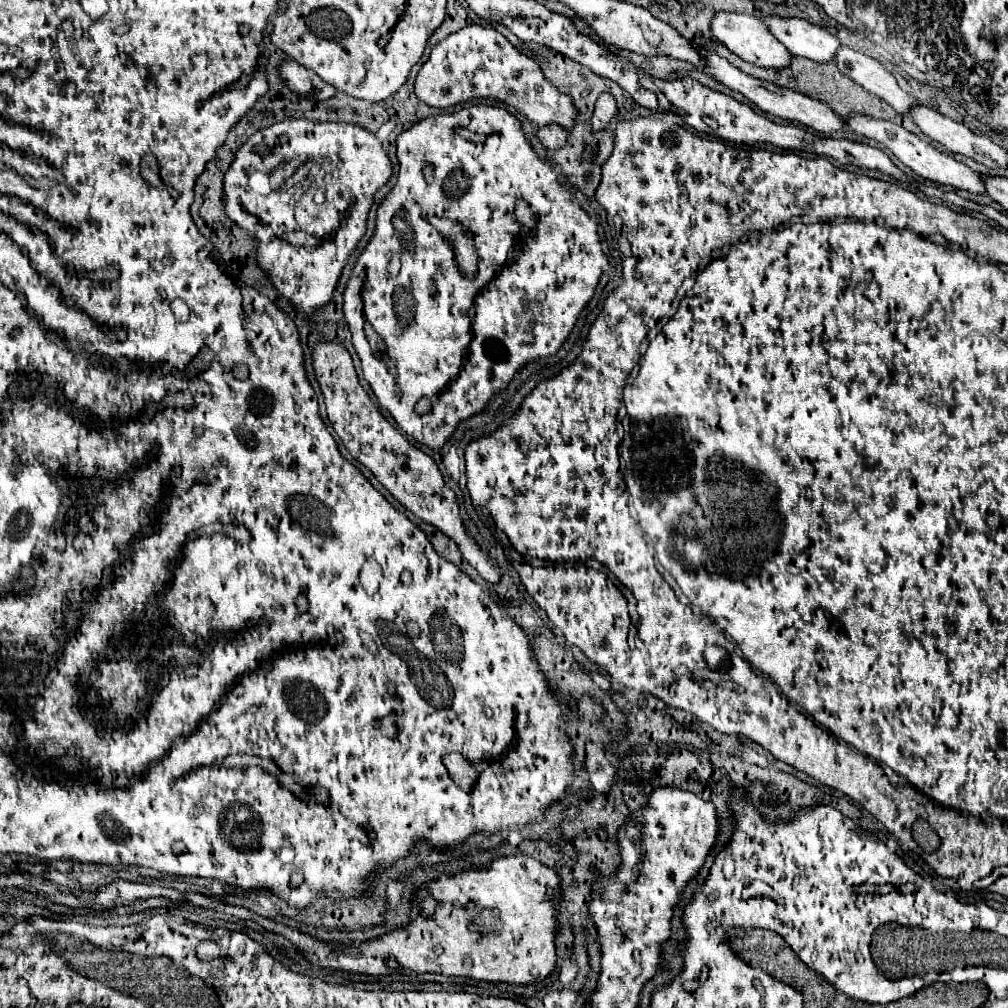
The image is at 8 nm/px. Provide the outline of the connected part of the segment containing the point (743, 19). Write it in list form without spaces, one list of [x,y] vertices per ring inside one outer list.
[[[718,13],[712,19],[712,35],[724,43],[732,53],[736,53],[740,59],[754,63],[758,67],[772,67],[772,69],[784,69],[790,65],[792,55],[790,51],[768,31],[762,19],[752,15],[740,15],[740,13]]]

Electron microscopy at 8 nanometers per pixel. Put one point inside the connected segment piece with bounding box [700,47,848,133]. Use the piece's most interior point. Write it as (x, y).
(779, 102)

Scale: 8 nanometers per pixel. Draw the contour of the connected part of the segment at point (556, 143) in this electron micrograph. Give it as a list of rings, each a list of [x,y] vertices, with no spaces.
[[[540,127],[538,137],[548,149],[560,149],[566,143],[568,133],[564,133],[564,129],[544,129],[544,127]]]

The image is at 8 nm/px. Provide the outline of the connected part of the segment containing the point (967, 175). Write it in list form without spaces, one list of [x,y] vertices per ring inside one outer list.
[[[846,117],[846,121],[848,121],[850,131],[860,133],[860,135],[864,135],[868,139],[876,139],[880,145],[890,149],[904,165],[908,165],[916,175],[922,175],[924,179],[930,179],[930,181],[934,181],[938,185],[950,185],[950,187],[956,187],[956,189],[966,189],[970,193],[978,193],[978,195],[986,193],[980,173],[972,171],[968,165],[956,161],[952,155],[936,149],[934,145],[926,143],[918,135],[906,131],[904,127],[900,127],[900,125],[892,123],[892,121],[876,121],[872,117]]]

